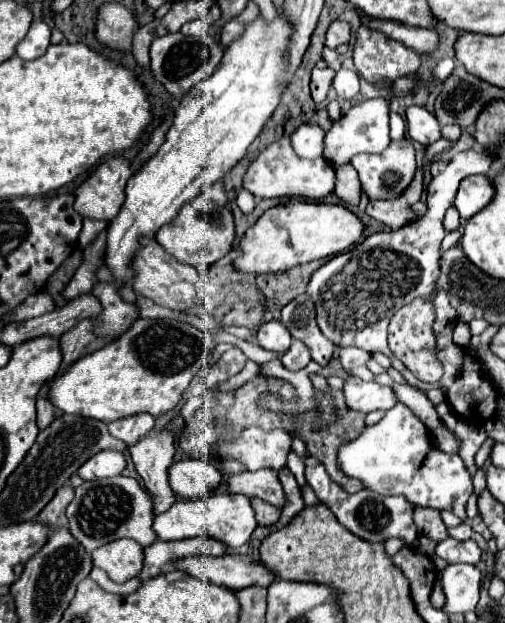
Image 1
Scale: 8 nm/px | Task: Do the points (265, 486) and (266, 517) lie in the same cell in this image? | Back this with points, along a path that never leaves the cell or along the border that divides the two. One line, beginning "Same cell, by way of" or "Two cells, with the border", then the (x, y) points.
Two cells, with the border (250, 497), (258, 497), (264, 499), (266, 502), (272, 503), (274, 506), (279, 506), (281, 509)

